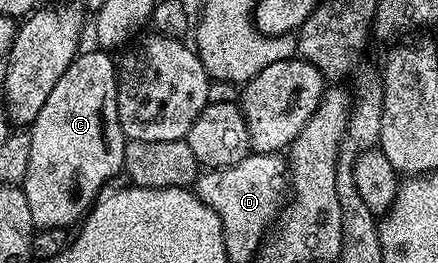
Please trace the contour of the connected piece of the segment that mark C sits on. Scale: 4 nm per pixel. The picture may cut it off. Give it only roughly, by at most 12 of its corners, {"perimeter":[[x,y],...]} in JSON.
{"perimeter":[[80,52],[29,126],[31,224],[74,226],[123,168],[117,61]]}

